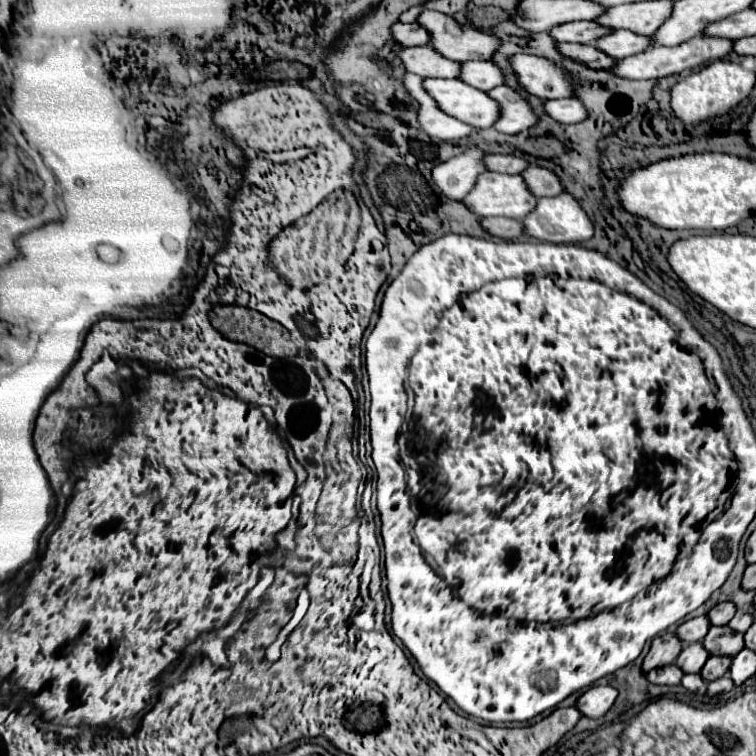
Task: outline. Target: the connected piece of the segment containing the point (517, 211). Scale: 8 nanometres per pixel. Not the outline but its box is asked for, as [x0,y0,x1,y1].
[463,172,537,220]

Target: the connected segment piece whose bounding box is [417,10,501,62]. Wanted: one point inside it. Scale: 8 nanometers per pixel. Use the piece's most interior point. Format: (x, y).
(461, 42)

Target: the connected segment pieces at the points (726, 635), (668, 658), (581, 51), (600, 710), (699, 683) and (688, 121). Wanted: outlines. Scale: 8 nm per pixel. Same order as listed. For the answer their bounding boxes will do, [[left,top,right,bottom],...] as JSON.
[[703,626,745,656],[643,634,683,672],[557,44,617,68],[577,686,617,718],[681,674,707,694],[671,60,755,126]]

